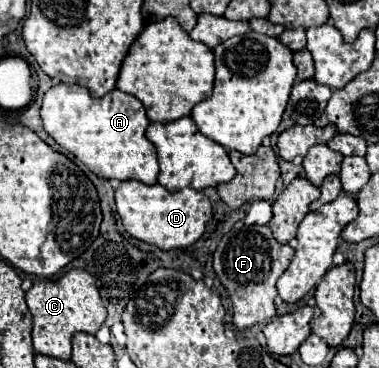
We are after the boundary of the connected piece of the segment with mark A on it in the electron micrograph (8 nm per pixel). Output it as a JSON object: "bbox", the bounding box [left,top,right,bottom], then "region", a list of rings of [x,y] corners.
{"bbox":[41,83,157,185],"region":[[[59,83],[45,93],[41,119],[45,131],[99,177],[119,181],[137,179],[147,185],[157,183],[157,149],[145,137],[149,119],[137,97],[119,89],[109,91],[105,97],[93,97],[87,87]]]}

